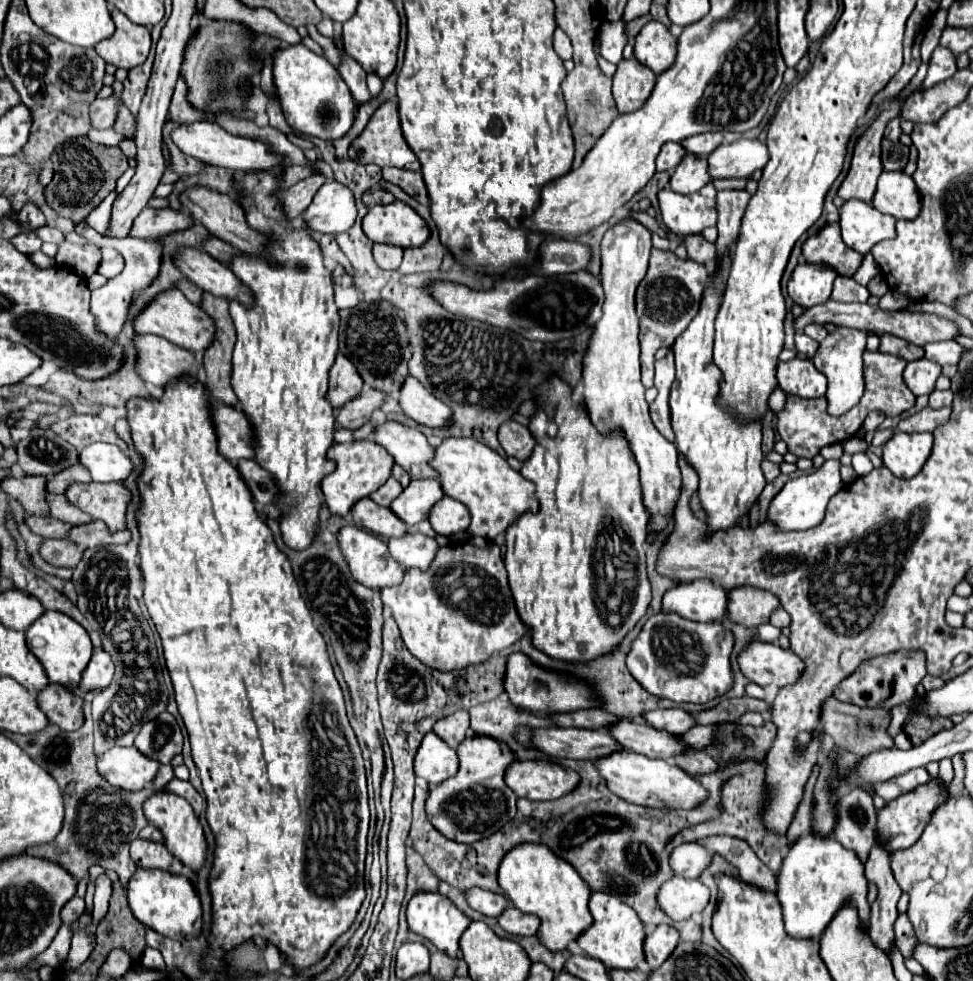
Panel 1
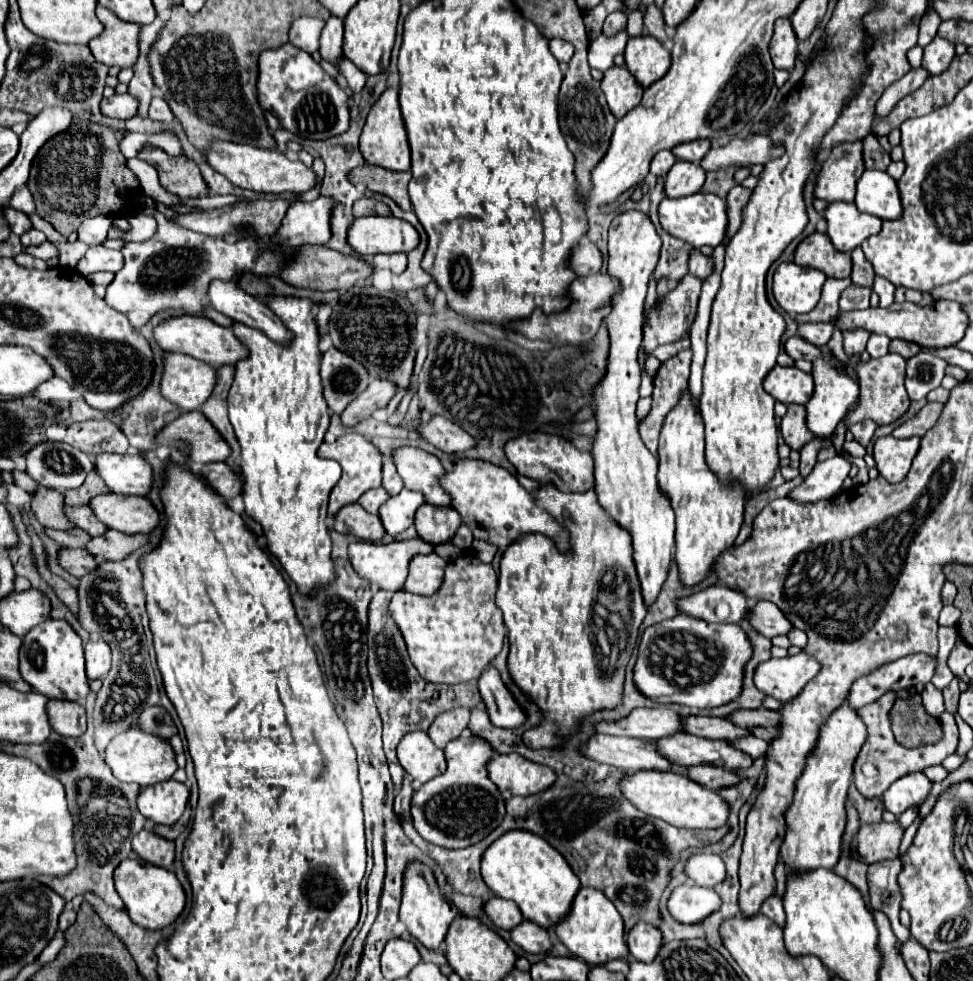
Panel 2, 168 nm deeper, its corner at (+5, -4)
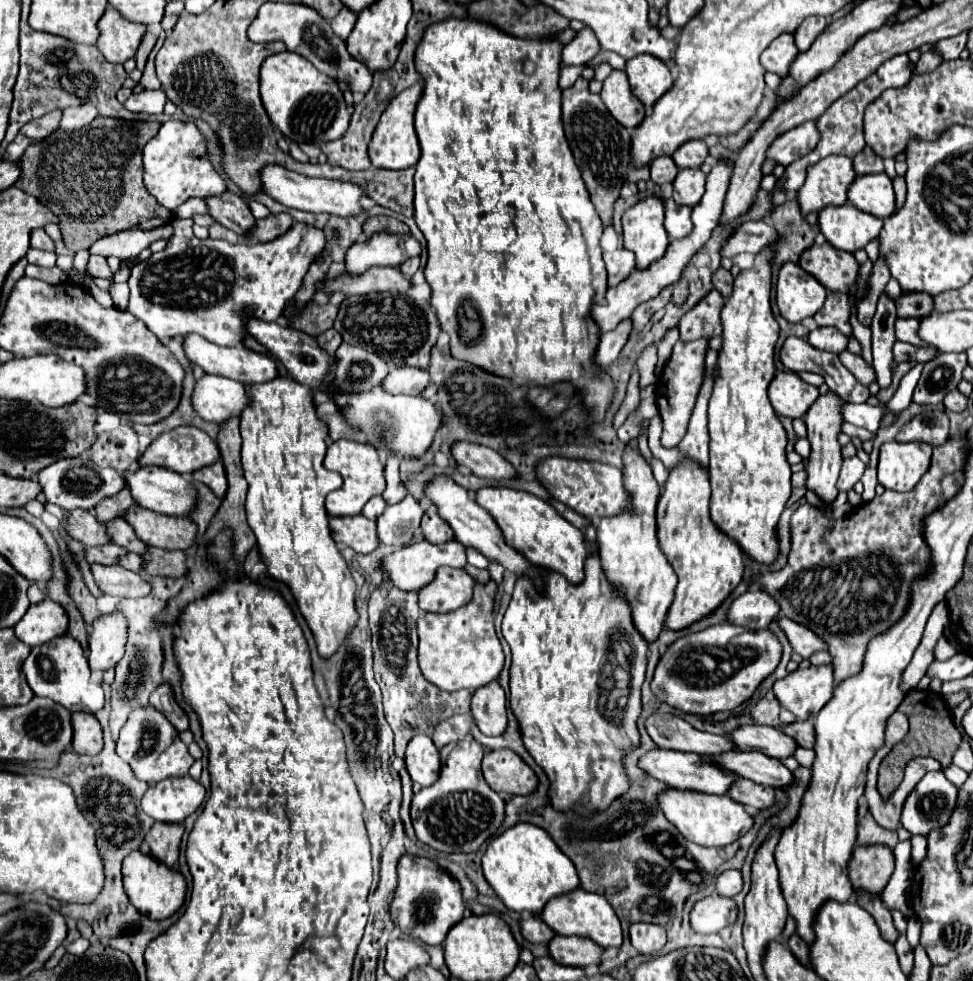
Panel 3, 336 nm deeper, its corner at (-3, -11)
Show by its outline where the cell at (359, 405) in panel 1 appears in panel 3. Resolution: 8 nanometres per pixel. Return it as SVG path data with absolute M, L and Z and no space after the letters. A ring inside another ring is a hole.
M392 369L388 377L382 381L382 389L392 395L418 395L426 385L430 383L430 377L426 371L420 369Z

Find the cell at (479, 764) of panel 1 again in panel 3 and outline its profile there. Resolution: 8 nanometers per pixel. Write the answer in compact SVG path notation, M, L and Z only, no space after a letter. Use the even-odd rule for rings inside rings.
M472 737L440 749L440 779L430 787L420 789L410 807L418 841L442 853L474 853L504 825L504 799L484 781L480 769L482 755L484 747Z

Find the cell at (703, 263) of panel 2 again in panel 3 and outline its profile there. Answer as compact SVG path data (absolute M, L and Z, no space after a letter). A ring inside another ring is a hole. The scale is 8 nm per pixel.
M722 267L712 273L712 285L722 293L724 299L728 299L728 293L732 293L732 281L734 281L732 273Z

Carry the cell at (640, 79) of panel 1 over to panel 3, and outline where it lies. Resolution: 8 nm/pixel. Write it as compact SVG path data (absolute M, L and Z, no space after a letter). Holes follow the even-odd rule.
M614 71L604 79L604 87L600 91L600 97L604 99L608 111L612 117L622 123L628 129L634 129L644 119L644 105L642 101L632 93L628 75L624 71Z

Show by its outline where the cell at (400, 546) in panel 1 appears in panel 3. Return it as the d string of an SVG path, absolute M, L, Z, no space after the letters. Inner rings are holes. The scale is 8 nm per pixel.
M440 567L432 583L420 589L418 605L422 611L446 613L458 609L472 597L474 579L464 569Z

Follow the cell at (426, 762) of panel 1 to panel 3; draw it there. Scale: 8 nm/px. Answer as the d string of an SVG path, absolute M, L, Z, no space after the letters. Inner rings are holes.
M416 735L406 749L406 769L420 787L430 787L440 777L440 751L426 735Z

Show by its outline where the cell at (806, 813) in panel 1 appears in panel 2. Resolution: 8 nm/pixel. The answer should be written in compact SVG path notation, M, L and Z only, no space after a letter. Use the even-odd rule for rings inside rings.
M779 861L775 868L775 878L776 878L776 893L782 899L786 888L786 867L782 861Z

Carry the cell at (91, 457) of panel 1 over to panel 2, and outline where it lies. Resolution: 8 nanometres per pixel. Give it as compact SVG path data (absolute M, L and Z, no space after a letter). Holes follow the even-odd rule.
M98 454L96 470L116 494L148 496L154 484L152 466L140 454Z

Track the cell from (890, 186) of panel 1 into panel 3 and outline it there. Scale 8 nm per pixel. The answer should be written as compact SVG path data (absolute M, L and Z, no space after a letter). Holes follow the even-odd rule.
M886 173L856 177L856 181L850 185L848 199L860 211L876 215L880 219L890 217L896 211L896 195L892 189L892 179Z

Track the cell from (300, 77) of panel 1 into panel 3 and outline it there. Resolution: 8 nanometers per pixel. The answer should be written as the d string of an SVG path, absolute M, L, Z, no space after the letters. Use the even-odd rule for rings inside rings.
M276 53L262 63L260 95L274 127L296 143L320 145L326 141L336 141L348 131L350 113L338 83L326 73L314 69L310 61L298 53Z

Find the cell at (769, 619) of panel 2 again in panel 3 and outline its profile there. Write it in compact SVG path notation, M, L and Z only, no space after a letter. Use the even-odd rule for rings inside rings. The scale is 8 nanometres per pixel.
M778 617L776 619L780 629L786 633L792 649L802 655L804 659L808 659L814 651L824 651L824 641L820 641L820 637L816 637L808 627L798 625L796 621L788 619L788 617Z

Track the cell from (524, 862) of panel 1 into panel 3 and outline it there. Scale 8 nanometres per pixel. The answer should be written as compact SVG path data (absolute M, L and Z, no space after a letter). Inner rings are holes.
M514 825L496 837L482 857L482 869L486 881L504 905L518 913L528 911L530 915L540 915L550 899L580 887L574 863L556 847L548 833L536 829L536 825Z

